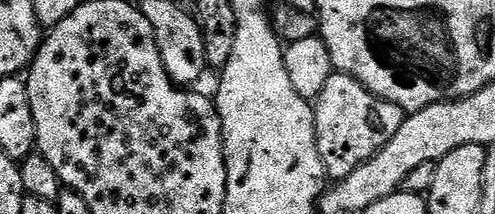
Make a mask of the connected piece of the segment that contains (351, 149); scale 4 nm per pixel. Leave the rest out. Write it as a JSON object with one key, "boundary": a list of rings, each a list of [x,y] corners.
{"boundary":[[[334,72],[330,80],[326,80],[326,88],[322,88],[320,95],[314,99],[314,109],[318,156],[322,156],[325,175],[332,180],[350,176],[354,168],[366,164],[370,156],[390,144],[394,132],[402,128],[406,117],[402,108],[372,94],[358,79],[339,72]]]}

